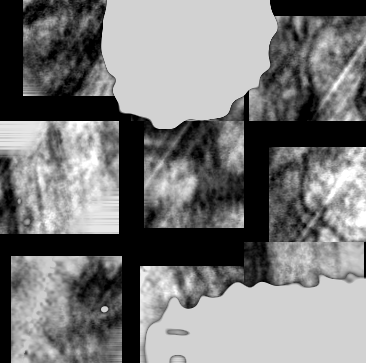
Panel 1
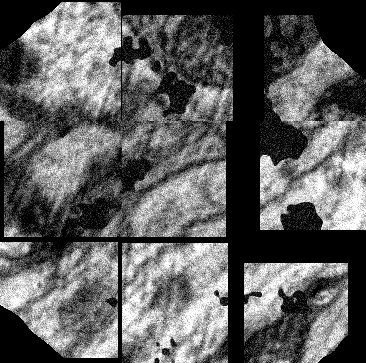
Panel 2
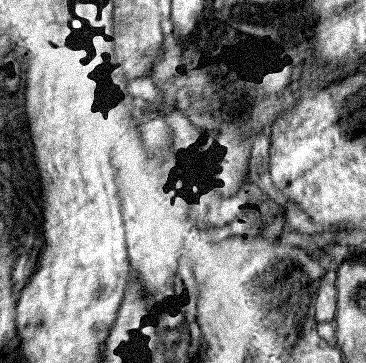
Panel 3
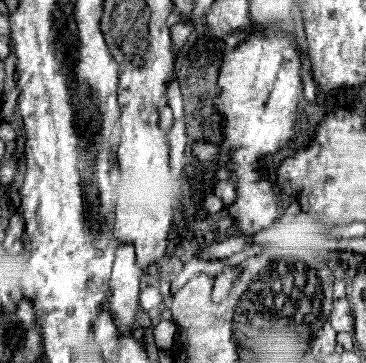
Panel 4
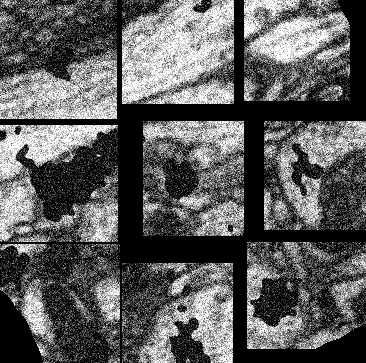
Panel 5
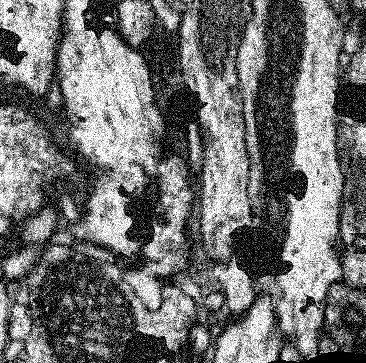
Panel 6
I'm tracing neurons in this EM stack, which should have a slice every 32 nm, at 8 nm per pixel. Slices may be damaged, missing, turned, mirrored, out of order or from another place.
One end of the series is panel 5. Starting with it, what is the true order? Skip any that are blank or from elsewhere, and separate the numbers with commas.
5, 3, 1, 2, 4, 6

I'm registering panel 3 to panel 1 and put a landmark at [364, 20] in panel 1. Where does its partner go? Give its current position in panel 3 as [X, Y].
[233, 252]

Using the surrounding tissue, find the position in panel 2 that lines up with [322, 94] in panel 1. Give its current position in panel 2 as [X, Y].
[313, 94]

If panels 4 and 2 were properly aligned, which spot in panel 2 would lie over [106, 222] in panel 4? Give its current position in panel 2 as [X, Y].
[279, 205]

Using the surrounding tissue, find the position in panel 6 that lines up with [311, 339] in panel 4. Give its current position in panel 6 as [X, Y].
[51, 344]

